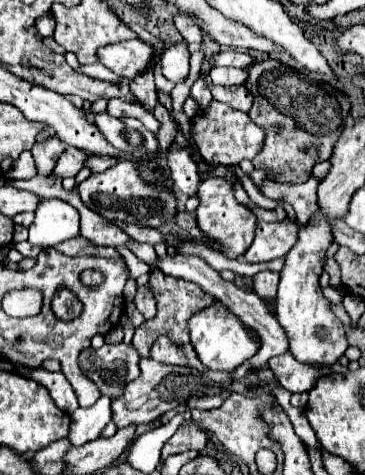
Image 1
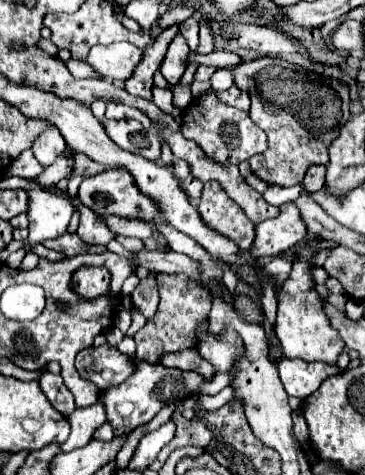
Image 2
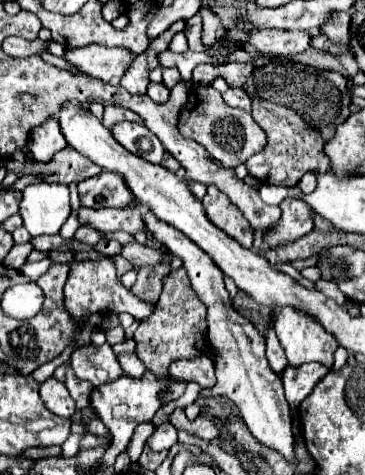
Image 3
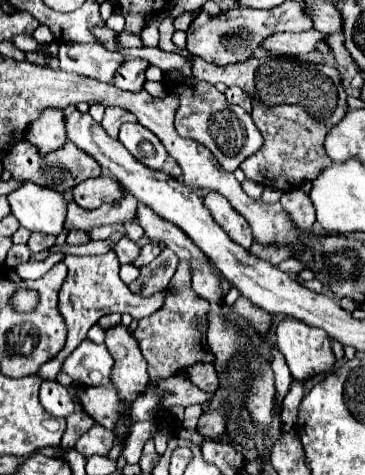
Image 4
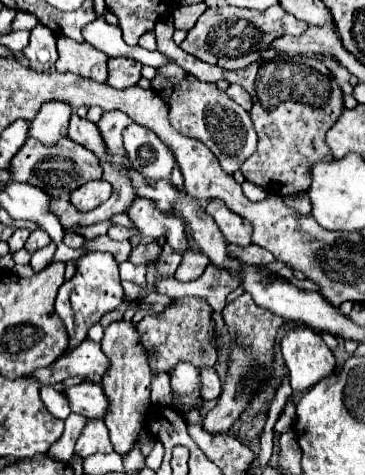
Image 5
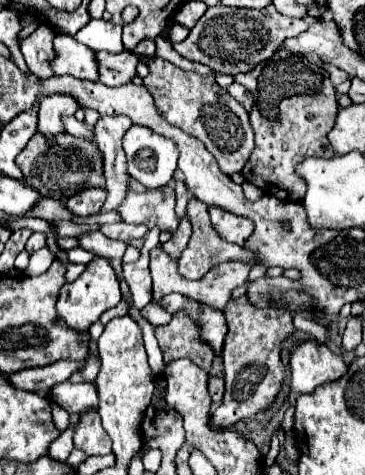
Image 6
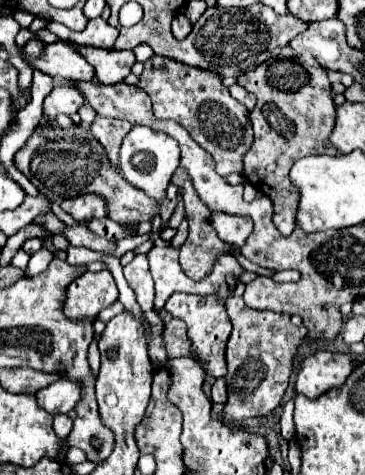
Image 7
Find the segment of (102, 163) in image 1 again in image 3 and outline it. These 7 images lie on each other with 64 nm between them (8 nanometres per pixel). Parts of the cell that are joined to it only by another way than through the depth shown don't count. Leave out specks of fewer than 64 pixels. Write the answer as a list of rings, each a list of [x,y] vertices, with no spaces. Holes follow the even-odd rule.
[[[24,146],[24,174],[18,176],[28,176],[28,174],[38,174],[42,176],[44,182],[48,184],[72,184],[72,182],[82,182],[86,178],[98,176],[102,172],[100,166],[92,164],[92,160],[86,160],[86,156],[80,156],[74,148],[64,148],[52,156],[50,162],[36,162],[34,156],[30,154],[28,146]]]

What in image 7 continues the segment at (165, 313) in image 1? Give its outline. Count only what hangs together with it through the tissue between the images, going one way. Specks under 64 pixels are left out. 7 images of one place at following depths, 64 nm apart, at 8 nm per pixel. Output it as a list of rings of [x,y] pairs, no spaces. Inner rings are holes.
[[[178,168],[178,170],[174,172],[174,176],[172,176],[172,182],[174,182],[174,184],[178,186],[178,190],[180,190],[180,196],[182,196],[182,200],[184,200],[184,208],[186,208],[186,214],[188,214],[188,220],[190,220],[188,240],[180,246],[180,266],[182,266],[182,270],[184,270],[190,278],[200,280],[200,278],[204,278],[204,276],[212,270],[212,256],[218,256],[220,252],[230,252],[230,250],[228,250],[228,244],[224,244],[224,242],[218,238],[216,230],[206,222],[206,218],[210,218],[210,212],[208,212],[208,208],[204,208],[204,204],[200,204],[188,172],[186,172],[184,168]],[[172,318],[166,324],[164,330],[164,344],[170,354],[170,358],[180,358],[180,356],[190,356],[190,344],[188,344],[188,334],[184,328],[184,322],[178,318]]]

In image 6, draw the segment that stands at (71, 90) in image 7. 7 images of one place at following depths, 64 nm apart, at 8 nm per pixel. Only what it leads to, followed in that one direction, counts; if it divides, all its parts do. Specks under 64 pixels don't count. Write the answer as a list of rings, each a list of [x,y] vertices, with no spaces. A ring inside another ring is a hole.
[[[50,94],[40,102],[40,116],[38,116],[38,132],[44,136],[52,136],[56,132],[64,132],[60,118],[72,116],[80,104],[70,94]]]

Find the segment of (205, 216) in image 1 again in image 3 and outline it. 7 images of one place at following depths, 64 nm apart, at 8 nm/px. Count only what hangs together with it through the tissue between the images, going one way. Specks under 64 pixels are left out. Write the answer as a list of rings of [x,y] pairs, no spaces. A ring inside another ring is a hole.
[[[208,188],[202,204],[212,224],[216,224],[220,230],[224,230],[230,238],[240,242],[244,248],[252,248],[254,232],[248,220],[244,220],[242,212],[228,200],[228,196],[224,196],[218,188]]]

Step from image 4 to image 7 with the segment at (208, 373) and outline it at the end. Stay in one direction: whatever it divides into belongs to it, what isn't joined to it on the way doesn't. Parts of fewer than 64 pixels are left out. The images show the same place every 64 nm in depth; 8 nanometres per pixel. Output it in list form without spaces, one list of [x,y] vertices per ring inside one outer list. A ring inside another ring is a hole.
[[[220,378],[212,386],[212,402],[226,404],[226,400],[228,400],[228,396],[226,396],[226,382],[224,382],[224,378]]]

